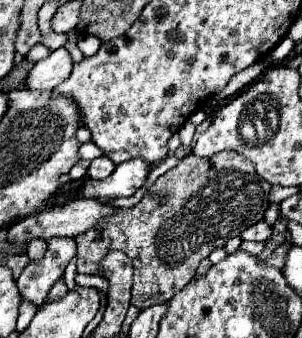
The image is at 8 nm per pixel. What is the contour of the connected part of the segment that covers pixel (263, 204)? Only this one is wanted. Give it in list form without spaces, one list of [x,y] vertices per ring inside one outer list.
[[[222,151],[214,157],[200,159],[194,153],[186,155],[178,167],[158,177],[148,193],[142,197],[138,205],[132,209],[118,209],[114,215],[102,219],[94,229],[80,233],[76,239],[78,245],[78,273],[98,275],[100,261],[114,249],[126,253],[134,265],[134,285],[132,285],[132,305],[138,309],[148,309],[158,303],[166,303],[178,289],[188,285],[188,281],[196,275],[196,269],[204,257],[212,253],[212,249],[226,245],[228,239],[240,235],[254,223],[262,221],[268,209],[268,193],[270,183],[258,177],[252,161],[244,159],[238,151]]]

